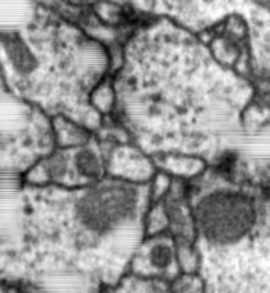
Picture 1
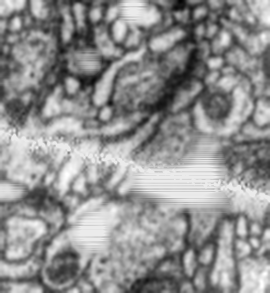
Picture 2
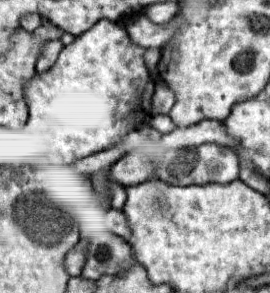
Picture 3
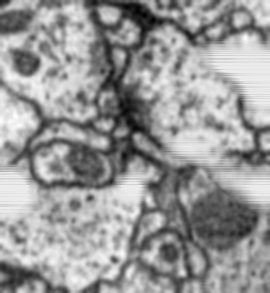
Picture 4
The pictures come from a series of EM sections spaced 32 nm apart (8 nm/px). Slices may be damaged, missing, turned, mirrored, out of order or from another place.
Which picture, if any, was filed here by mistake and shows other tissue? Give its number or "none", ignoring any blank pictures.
2

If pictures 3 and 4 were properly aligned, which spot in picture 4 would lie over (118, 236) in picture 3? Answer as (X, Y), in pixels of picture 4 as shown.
(151, 236)

